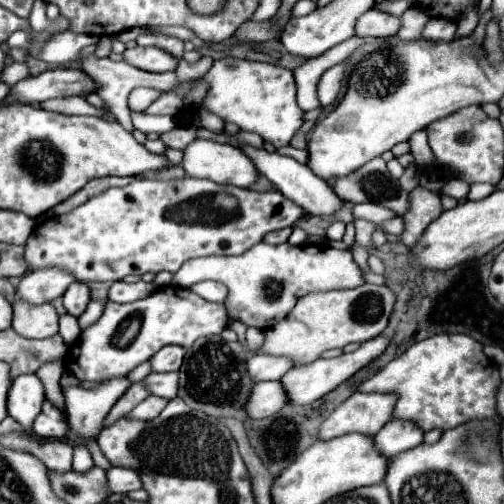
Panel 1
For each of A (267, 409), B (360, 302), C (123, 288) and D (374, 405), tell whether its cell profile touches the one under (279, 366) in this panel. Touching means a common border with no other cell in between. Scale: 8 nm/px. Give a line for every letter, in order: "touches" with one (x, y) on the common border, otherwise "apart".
A: touches (267, 380)
B: touches (279, 355)
C: apart
D: apart

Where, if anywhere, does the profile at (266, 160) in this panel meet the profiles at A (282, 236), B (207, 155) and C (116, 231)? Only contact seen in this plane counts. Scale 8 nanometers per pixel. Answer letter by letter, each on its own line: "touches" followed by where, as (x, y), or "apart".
A: apart
B: touches (250, 160)
C: touches (293, 201)

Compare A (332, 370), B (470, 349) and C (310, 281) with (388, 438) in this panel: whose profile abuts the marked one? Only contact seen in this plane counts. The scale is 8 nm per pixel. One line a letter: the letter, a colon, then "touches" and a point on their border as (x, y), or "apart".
A: apart
B: touches (412, 423)
C: apart

